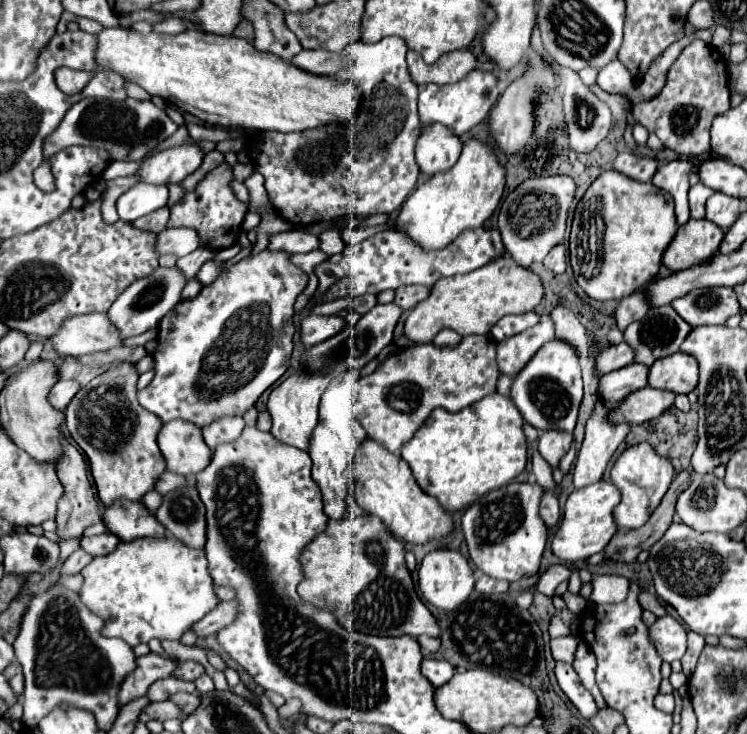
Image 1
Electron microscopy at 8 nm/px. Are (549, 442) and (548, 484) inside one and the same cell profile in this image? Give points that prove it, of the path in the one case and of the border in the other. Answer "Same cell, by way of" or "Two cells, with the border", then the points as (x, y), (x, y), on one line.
Two cells, with the border (536, 445), (536, 447), (538, 447), (539, 454), (542, 456), (542, 459), (545, 459), (545, 462), (549, 464), (551, 470), (553, 471)

